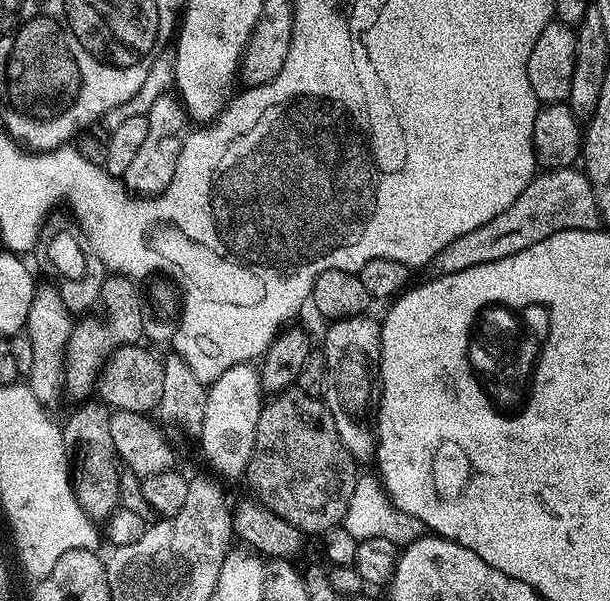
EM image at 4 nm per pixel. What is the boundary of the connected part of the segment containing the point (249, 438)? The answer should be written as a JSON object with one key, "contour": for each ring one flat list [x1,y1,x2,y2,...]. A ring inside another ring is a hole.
{"contour":[[250,363,227,369,208,387,205,416,199,427,201,446,207,462,223,478,242,479,256,440,257,422,263,403,263,389,258,369]]}

